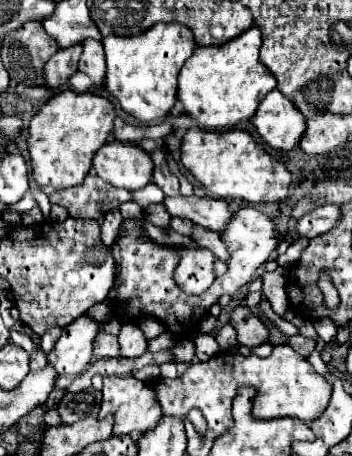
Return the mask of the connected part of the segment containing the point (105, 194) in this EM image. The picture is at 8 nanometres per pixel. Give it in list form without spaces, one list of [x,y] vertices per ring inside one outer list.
[[[89,175],[79,187],[63,189],[51,195],[51,203],[65,207],[71,217],[97,219],[113,207],[131,201],[131,197],[133,193],[127,193],[127,189],[115,189],[105,181],[99,181],[99,177]]]

